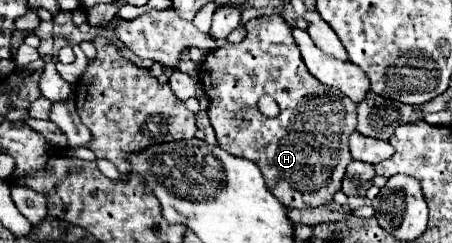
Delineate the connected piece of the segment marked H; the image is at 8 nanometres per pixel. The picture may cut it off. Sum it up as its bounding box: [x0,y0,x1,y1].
[200,16,356,208]

